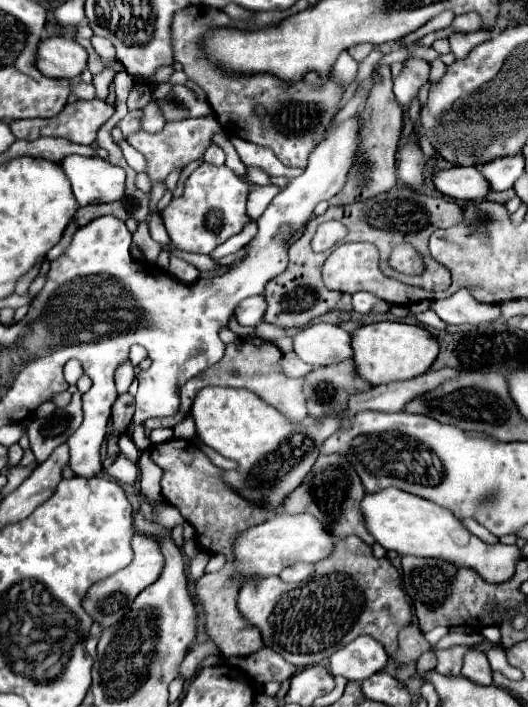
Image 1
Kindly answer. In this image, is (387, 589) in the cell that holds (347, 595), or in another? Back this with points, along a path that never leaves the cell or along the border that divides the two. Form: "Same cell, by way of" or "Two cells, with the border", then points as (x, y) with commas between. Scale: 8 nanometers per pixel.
Same cell, by way of (383, 583)

